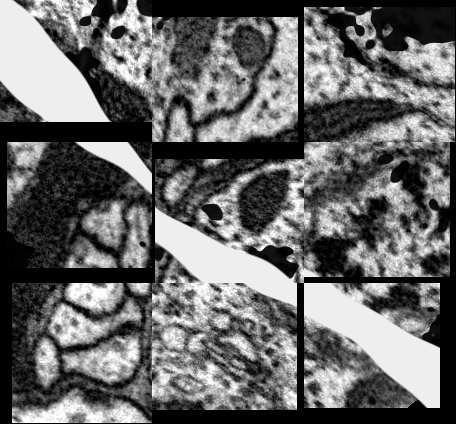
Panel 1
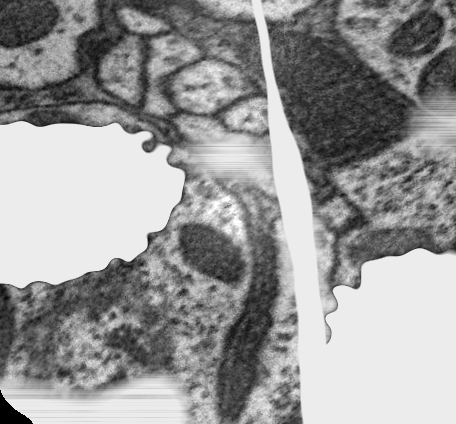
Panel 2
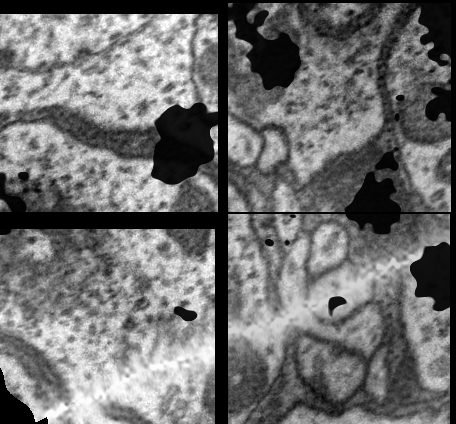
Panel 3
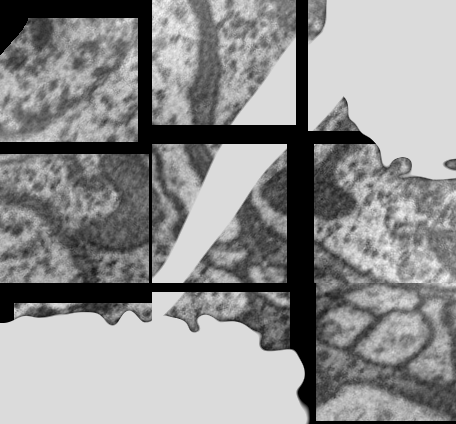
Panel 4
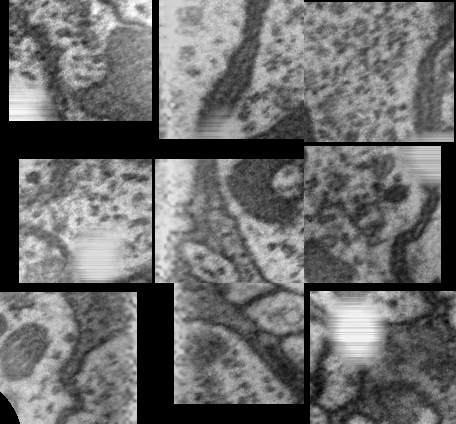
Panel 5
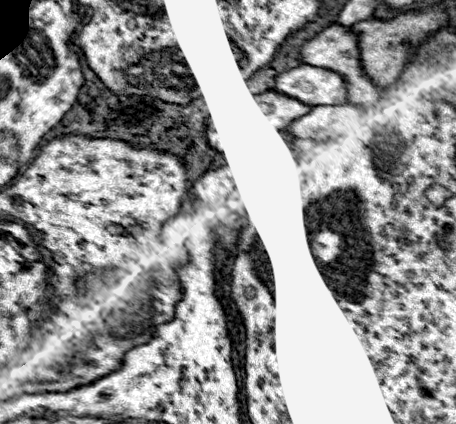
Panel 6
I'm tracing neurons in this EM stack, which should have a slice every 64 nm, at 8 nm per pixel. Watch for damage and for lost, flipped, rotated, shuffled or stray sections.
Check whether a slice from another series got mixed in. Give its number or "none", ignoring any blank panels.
none

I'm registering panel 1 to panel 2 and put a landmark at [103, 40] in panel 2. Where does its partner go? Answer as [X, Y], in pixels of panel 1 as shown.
[83, 401]

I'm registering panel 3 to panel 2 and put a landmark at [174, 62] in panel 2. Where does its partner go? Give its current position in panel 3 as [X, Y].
[360, 310]

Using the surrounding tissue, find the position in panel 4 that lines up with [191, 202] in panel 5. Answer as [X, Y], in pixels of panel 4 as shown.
[249, 233]

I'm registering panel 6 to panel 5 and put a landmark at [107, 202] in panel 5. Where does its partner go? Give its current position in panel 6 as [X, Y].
[73, 225]

